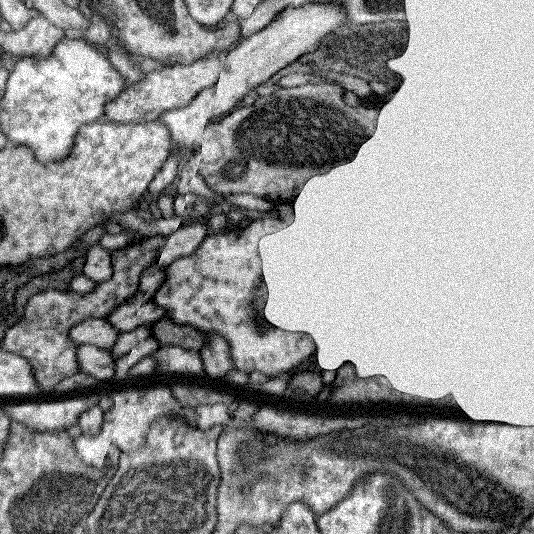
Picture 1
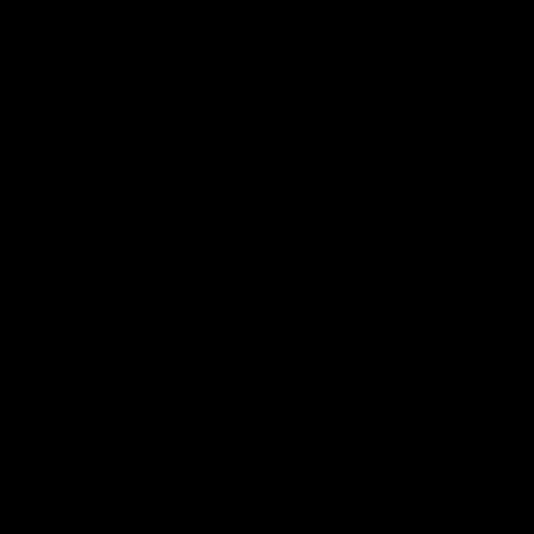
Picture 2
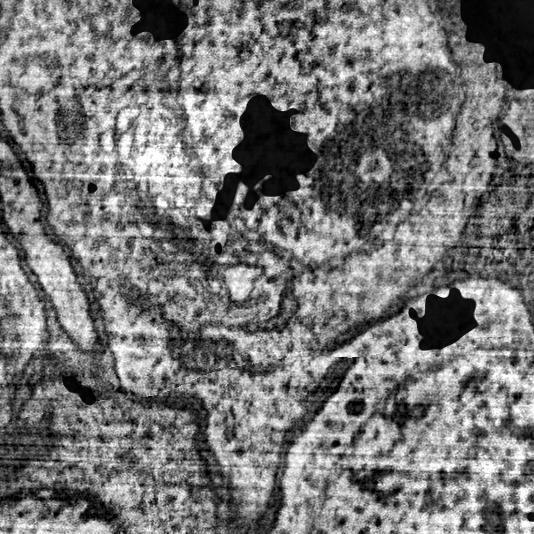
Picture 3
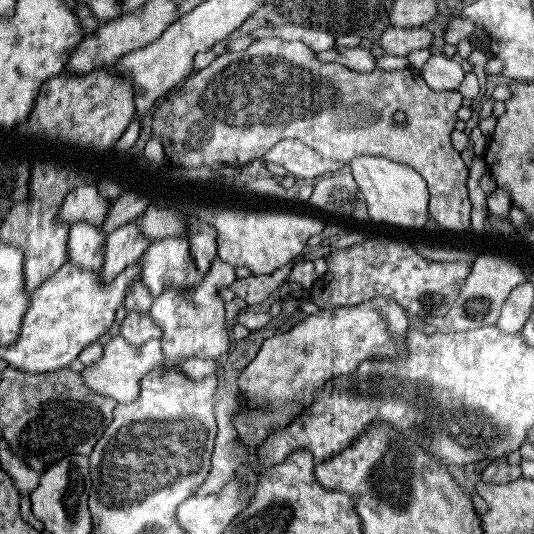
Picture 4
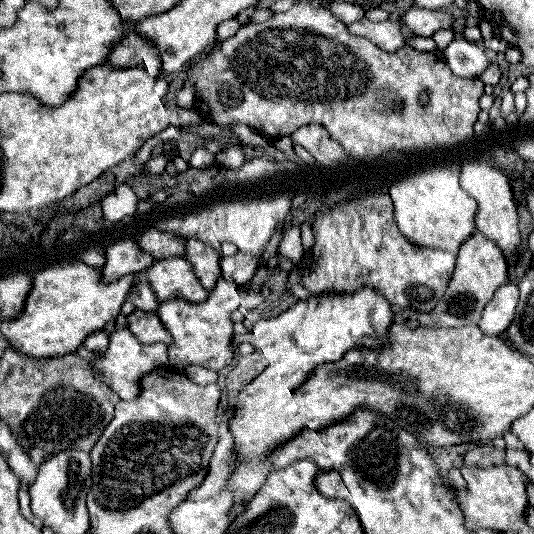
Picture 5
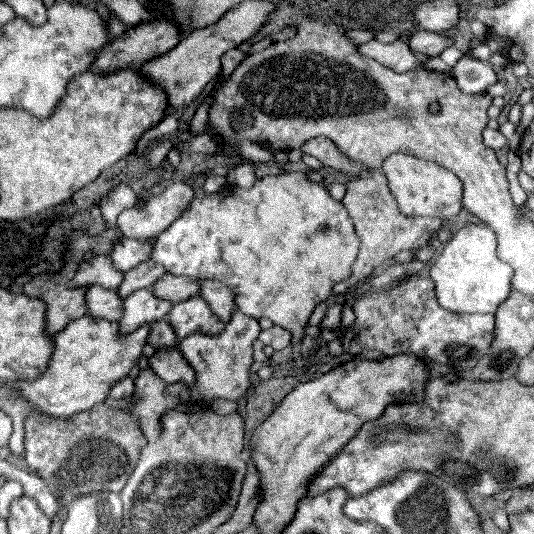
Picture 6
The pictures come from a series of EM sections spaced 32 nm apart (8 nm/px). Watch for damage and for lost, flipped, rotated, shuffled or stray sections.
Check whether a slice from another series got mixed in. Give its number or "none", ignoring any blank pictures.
3

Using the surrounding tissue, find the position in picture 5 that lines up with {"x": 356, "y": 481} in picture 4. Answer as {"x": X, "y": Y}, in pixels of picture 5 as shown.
{"x": 340, "y": 453}

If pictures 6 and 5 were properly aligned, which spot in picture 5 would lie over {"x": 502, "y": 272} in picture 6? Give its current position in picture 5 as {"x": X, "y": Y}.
{"x": 464, "y": 204}

